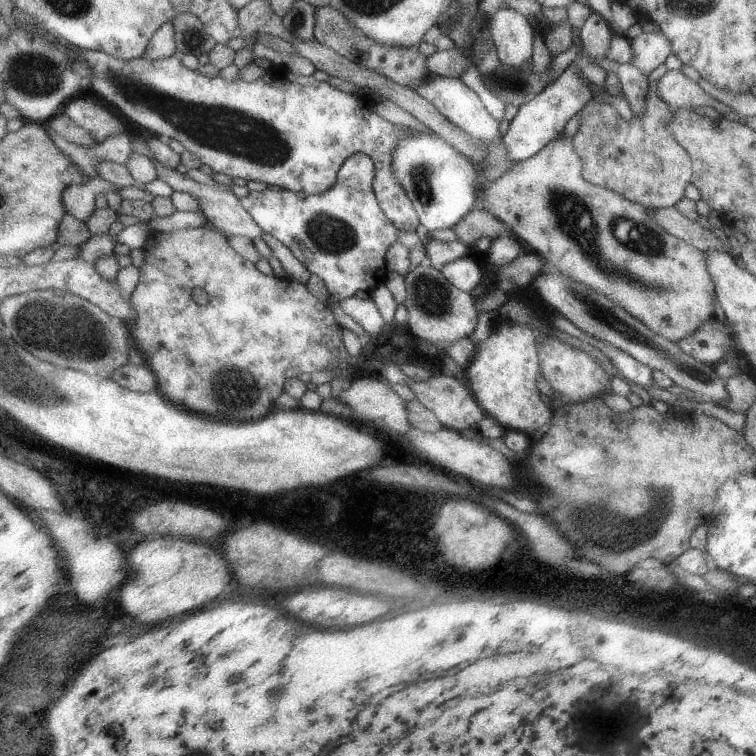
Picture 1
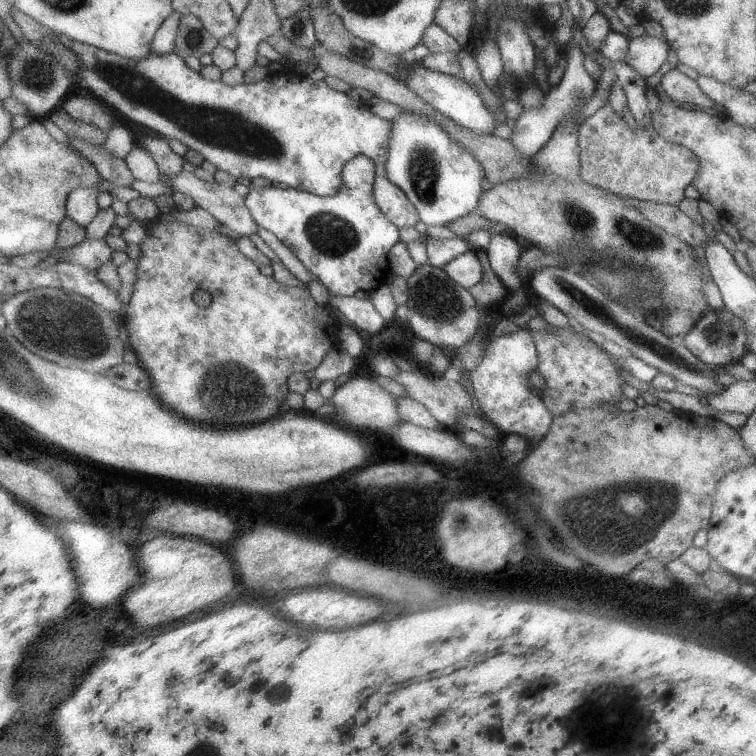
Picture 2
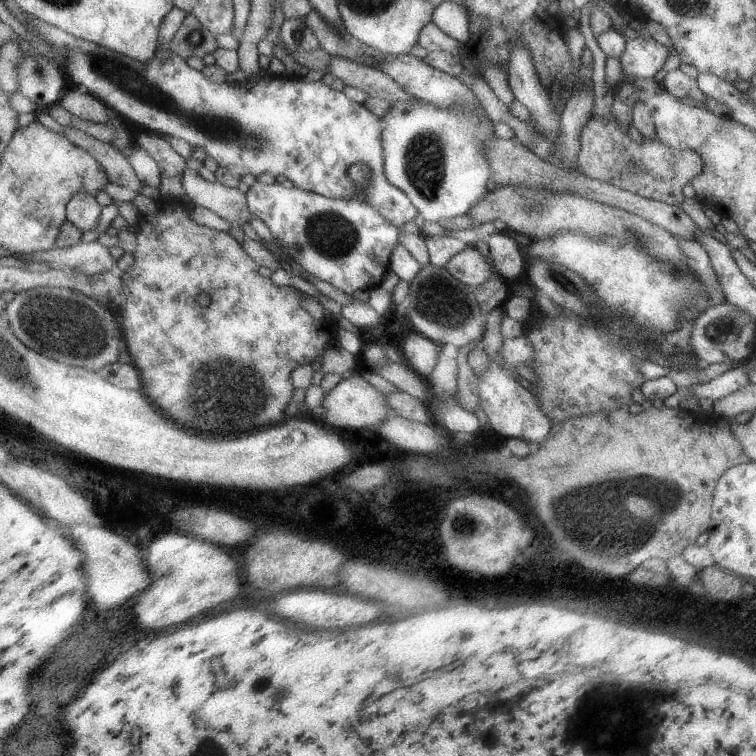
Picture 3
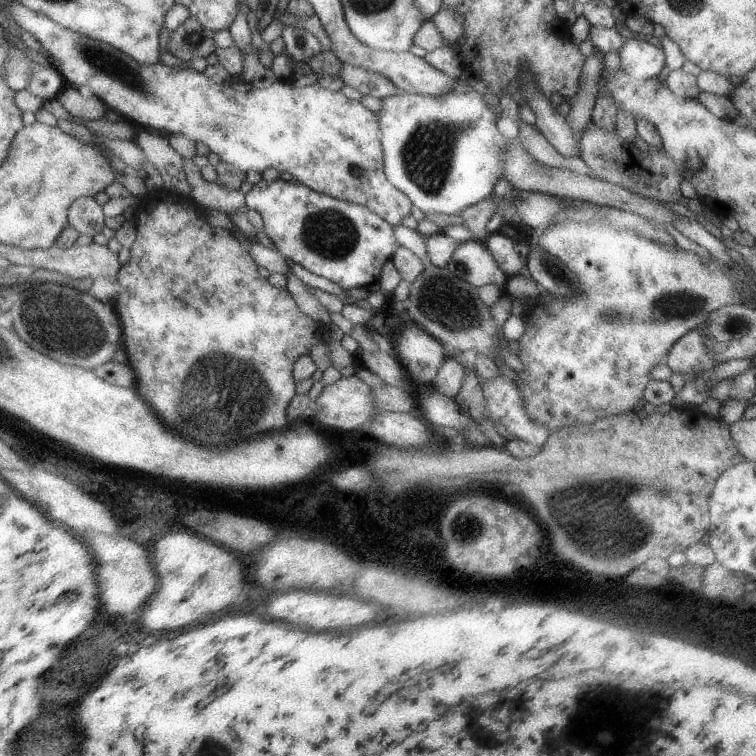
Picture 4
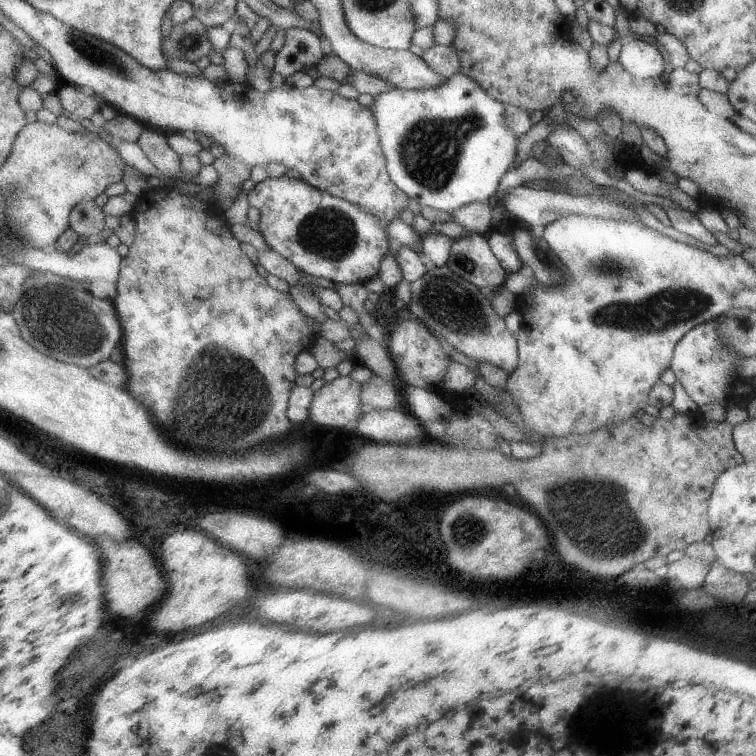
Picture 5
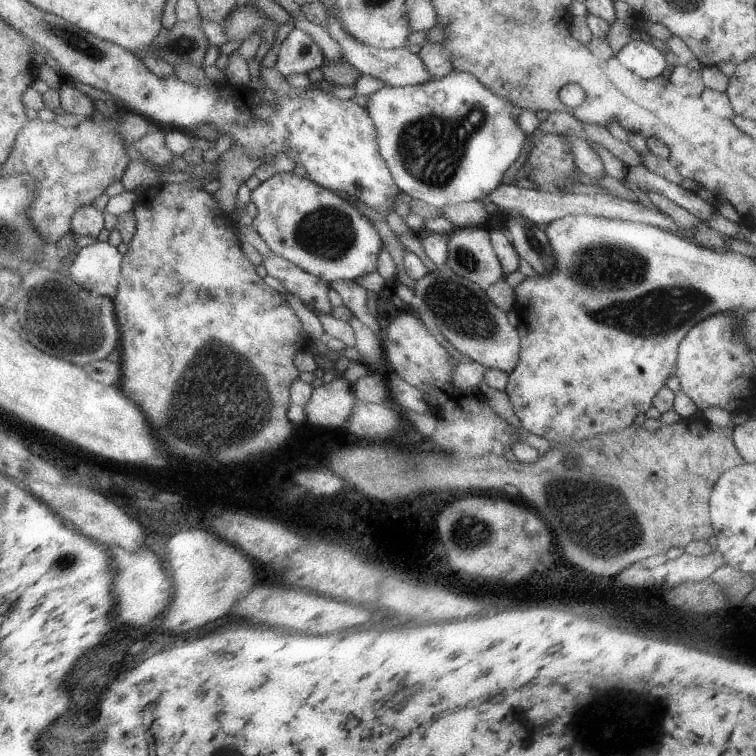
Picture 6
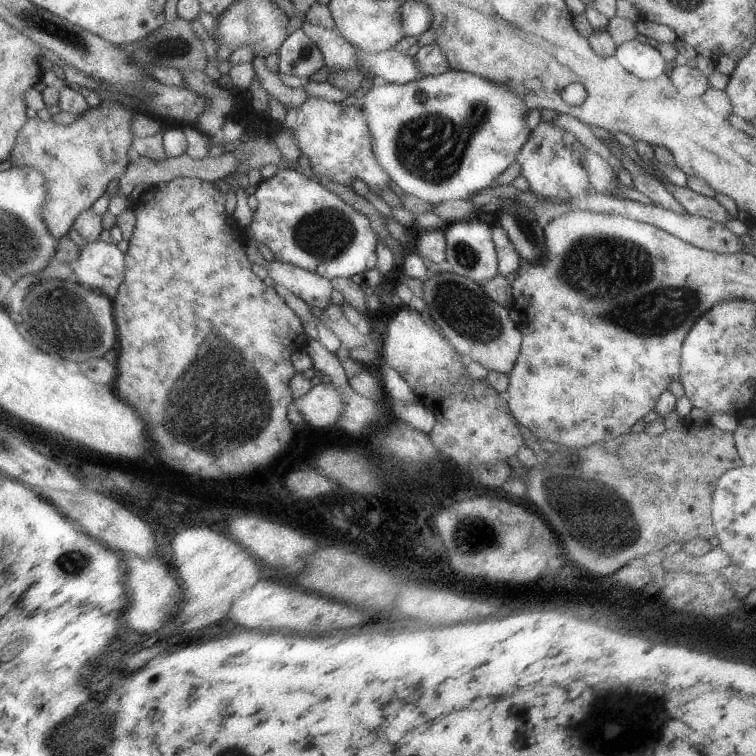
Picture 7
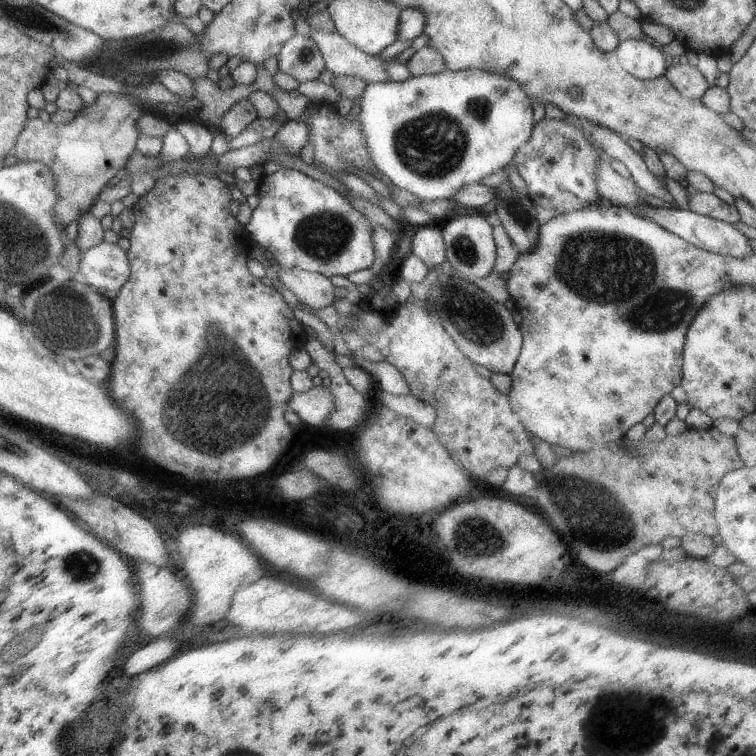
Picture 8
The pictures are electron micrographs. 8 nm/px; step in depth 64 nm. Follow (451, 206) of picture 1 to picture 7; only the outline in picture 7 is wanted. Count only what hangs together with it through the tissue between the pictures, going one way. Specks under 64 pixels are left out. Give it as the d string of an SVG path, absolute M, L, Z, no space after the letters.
M450 68L444 74L423 76L406 84L386 82L378 86L372 86L361 98L360 107L364 111L364 116L367 116L368 128L371 129L376 156L379 159L379 163L387 169L388 176L391 176L391 180L402 188L405 193L414 195L417 199L429 202L433 206L446 201L468 200L472 194L480 192L482 188L492 187L494 180L516 160L520 148L526 144L531 131L526 120L529 108L526 107L522 98L512 88L508 88L504 84L496 84L496 82L492 82L492 80L488 80L484 76L472 74L472 72L457 71Z

